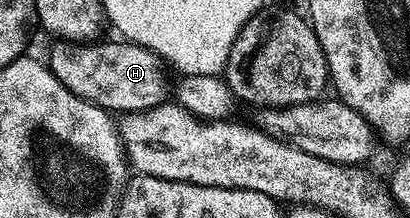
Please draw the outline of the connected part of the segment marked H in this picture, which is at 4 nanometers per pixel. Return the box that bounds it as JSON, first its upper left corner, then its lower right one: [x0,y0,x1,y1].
[48,38,168,114]

